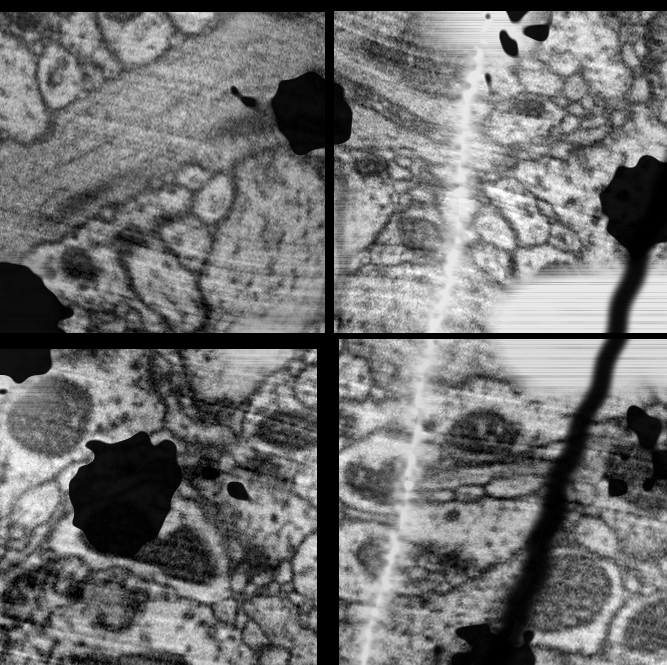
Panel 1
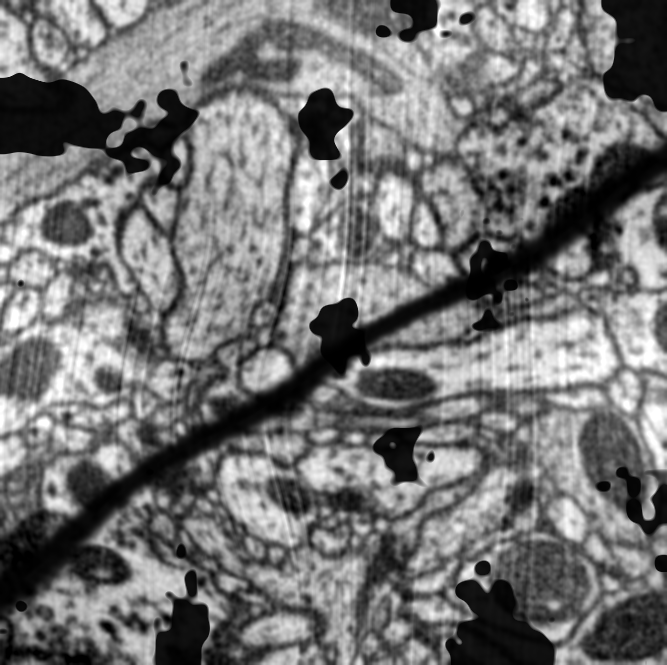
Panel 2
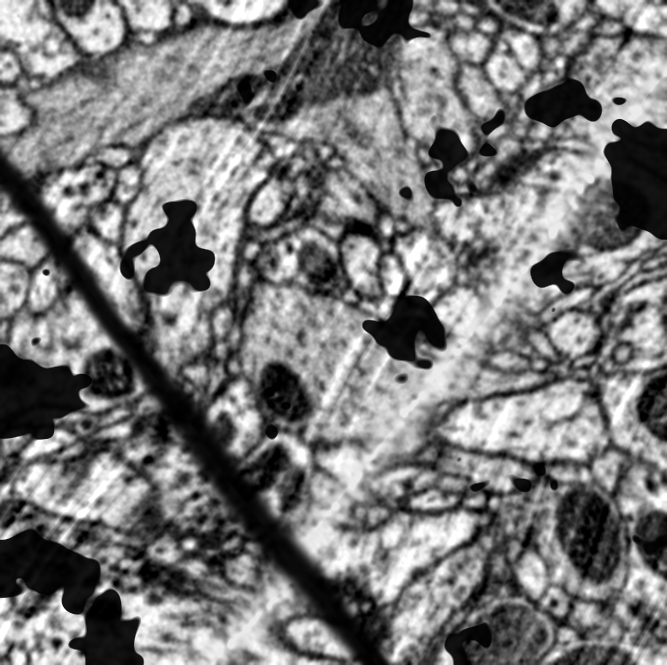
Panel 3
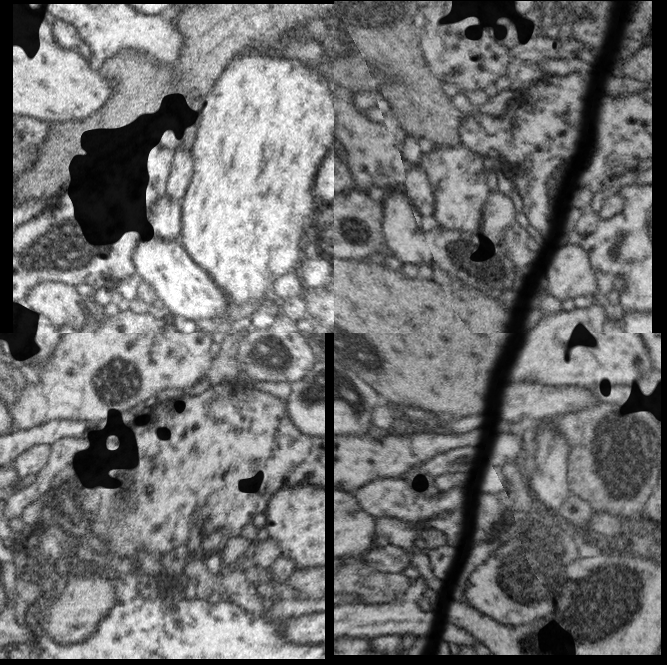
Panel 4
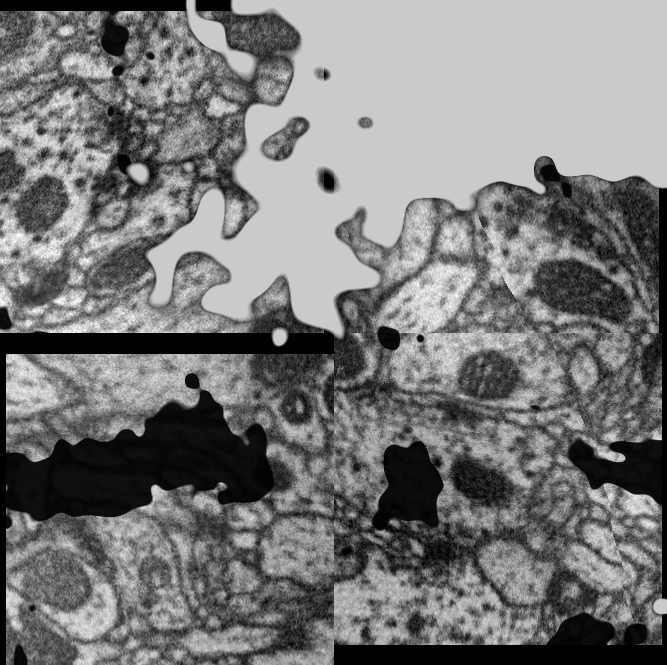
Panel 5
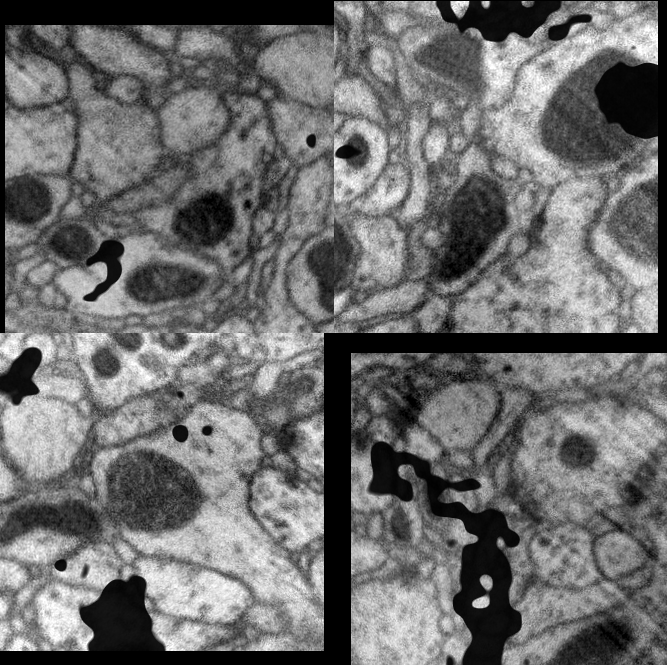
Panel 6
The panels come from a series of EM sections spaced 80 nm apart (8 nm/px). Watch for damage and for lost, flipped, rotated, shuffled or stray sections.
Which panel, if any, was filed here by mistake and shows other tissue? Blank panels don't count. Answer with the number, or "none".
6

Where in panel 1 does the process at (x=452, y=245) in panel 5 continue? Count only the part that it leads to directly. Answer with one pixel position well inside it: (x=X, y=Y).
(x=189, y=238)

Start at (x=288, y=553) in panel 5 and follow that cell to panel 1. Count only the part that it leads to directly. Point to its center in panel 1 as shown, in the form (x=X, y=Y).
(x=358, y=561)

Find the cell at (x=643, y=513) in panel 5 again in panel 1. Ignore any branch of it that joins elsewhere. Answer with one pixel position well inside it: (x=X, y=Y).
(x=36, y=506)

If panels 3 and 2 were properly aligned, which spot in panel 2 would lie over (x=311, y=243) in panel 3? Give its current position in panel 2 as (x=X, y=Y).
(x=353, y=219)

